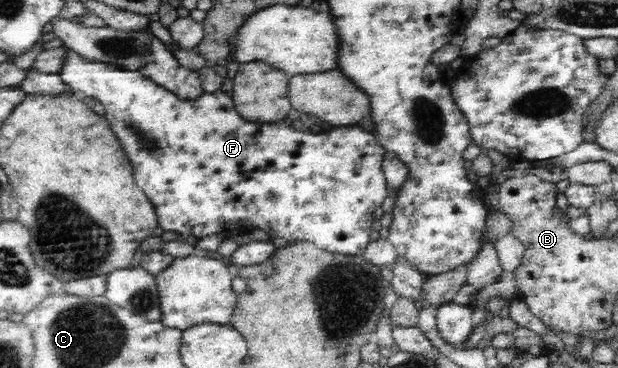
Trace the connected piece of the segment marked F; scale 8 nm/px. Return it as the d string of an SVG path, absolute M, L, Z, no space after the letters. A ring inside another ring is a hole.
M67 49L66 60L60 68L60 78L66 84L69 90L81 97L90 96L99 100L105 106L105 115L112 126L114 134L118 137L123 151L133 166L133 177L137 188L140 188L148 200L154 204L157 214L157 224L164 231L178 233L184 238L194 236L201 239L211 234L238 233L241 228L254 230L261 228L268 232L271 238L284 238L288 243L314 243L318 248L328 252L336 252L345 255L362 255L364 248L370 242L370 231L372 223L375 221L372 214L378 206L381 206L387 197L387 181L384 171L382 171L382 156L384 156L384 147L376 142L374 133L362 129L357 124L348 126L334 127L334 129L325 133L312 133L310 131L300 131L293 127L278 123L253 123L240 117L232 97L218 90L217 92L205 92L202 96L194 100L182 99L173 92L167 91L160 85L147 79L140 71L120 68L117 64L108 64L107 62L98 62L97 60L88 60L80 57L78 53Z

